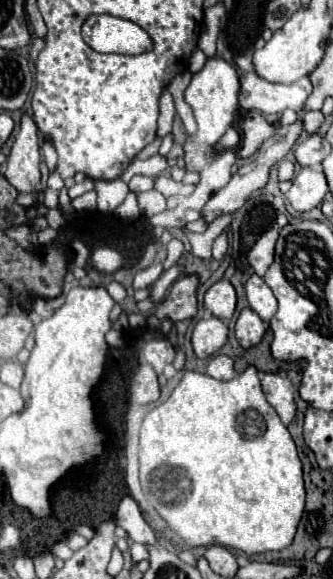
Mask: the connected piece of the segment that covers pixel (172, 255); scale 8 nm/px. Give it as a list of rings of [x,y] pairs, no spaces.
[[[171,239],[169,243],[167,243],[167,257],[165,257],[165,261],[163,261],[163,271],[167,271],[167,269],[171,269],[175,263],[177,263],[177,259],[183,255],[183,243],[179,241],[179,239]]]

